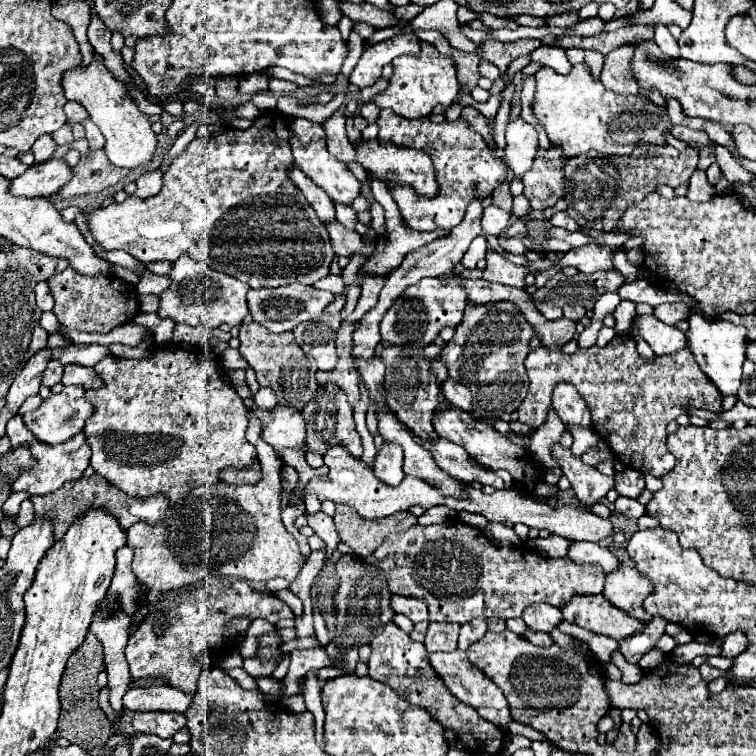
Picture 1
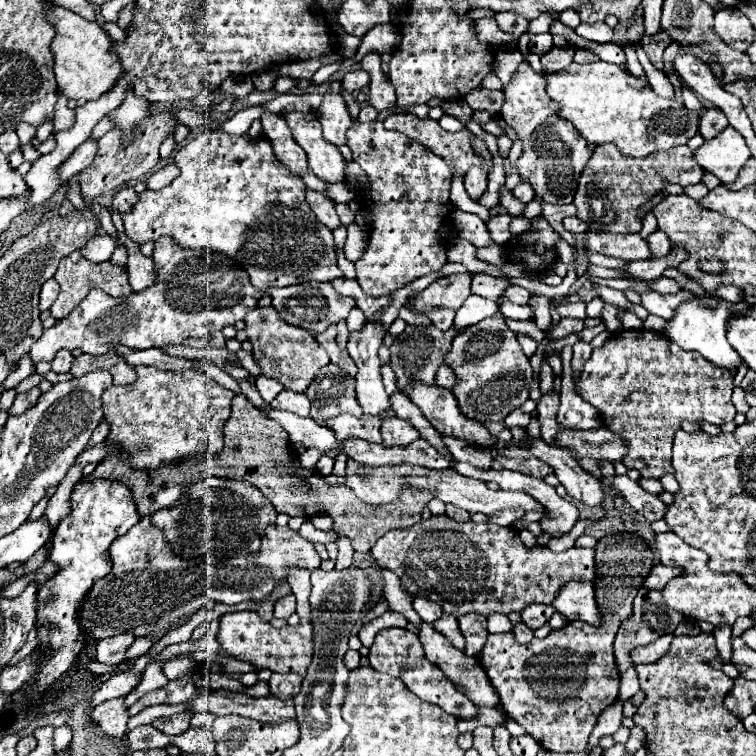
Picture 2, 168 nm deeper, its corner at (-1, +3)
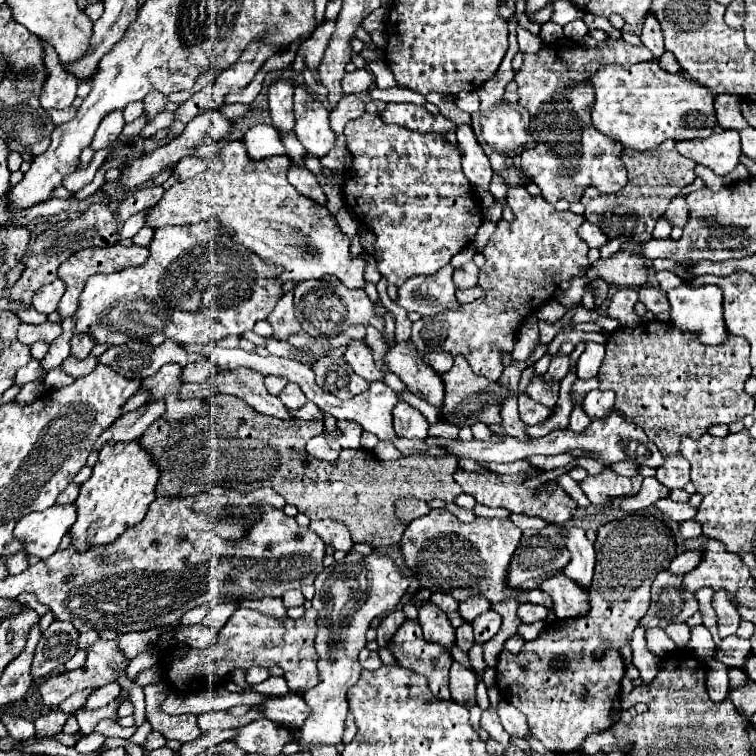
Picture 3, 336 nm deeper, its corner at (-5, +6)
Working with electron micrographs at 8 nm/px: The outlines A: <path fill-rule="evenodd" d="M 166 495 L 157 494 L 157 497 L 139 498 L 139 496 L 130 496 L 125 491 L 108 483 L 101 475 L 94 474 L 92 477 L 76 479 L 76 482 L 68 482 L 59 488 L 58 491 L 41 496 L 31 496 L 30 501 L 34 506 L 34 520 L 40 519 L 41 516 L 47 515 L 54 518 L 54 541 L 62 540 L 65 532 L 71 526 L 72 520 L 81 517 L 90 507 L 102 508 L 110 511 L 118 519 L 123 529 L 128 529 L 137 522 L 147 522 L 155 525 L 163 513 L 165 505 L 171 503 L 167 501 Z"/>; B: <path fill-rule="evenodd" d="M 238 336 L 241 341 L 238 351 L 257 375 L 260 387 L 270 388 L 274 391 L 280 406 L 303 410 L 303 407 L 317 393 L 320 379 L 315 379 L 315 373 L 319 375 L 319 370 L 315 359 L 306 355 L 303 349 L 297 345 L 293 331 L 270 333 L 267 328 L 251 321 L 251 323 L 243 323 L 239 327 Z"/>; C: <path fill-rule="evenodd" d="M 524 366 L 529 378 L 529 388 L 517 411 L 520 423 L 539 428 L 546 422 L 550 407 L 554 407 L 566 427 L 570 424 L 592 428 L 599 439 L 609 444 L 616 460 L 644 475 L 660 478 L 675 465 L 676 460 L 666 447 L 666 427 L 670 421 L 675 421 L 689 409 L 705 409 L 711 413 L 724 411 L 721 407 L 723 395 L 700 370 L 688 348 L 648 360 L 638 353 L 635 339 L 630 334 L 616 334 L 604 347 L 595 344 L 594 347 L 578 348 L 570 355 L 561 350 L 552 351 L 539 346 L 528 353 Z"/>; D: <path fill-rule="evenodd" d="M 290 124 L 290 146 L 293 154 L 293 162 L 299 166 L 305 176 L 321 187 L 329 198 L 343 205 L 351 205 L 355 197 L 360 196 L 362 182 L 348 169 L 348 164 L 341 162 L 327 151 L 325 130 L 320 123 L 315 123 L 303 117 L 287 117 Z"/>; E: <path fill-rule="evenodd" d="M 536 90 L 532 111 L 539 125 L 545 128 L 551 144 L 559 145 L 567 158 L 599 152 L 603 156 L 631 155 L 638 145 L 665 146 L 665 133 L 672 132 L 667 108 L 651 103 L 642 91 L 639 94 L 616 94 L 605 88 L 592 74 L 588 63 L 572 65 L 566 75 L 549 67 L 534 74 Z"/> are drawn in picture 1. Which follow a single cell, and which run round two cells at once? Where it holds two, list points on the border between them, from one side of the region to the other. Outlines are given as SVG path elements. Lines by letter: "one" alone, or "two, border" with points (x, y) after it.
A: one
B: one
C: two, border (552, 406), (550, 396), (555, 387), (561, 381), (569, 382), (586, 404), (592, 427)
D: one
E: one

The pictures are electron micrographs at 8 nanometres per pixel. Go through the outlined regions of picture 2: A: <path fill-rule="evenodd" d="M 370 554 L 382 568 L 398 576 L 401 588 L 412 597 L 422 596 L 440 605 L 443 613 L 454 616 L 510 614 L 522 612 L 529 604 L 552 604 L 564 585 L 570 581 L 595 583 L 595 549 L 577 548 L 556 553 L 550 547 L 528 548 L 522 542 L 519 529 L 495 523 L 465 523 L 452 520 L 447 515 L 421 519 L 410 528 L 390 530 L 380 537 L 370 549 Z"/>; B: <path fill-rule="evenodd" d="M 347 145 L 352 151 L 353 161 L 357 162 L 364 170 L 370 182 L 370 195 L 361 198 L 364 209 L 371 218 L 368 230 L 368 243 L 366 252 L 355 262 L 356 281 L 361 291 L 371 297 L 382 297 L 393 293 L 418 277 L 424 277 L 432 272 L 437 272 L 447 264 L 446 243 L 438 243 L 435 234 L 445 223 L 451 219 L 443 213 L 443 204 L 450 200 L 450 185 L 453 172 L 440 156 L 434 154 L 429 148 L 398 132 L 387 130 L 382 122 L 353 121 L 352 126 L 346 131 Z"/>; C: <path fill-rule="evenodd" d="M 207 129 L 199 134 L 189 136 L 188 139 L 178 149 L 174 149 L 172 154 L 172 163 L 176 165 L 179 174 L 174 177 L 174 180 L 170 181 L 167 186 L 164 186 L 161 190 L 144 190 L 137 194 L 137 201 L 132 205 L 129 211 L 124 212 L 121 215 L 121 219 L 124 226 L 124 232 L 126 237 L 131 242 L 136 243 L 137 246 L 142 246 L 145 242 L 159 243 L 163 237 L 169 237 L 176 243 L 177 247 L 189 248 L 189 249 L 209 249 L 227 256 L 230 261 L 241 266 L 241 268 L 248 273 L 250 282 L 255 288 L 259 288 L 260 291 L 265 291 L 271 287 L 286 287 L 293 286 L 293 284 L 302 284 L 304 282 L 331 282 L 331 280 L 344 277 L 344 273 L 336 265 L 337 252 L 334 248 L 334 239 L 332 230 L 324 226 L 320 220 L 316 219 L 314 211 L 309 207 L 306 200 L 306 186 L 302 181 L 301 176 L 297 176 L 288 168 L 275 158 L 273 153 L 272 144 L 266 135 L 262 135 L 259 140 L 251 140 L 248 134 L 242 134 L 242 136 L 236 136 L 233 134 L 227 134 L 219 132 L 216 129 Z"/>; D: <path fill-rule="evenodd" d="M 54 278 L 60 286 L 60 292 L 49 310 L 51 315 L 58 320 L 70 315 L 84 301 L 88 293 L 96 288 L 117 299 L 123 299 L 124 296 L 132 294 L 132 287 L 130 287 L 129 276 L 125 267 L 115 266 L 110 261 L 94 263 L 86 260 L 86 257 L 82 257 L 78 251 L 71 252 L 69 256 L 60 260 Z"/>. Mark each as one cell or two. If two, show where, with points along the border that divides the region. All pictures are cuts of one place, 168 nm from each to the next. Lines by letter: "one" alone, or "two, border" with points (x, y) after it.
A: one
B: one
C: one
D: one

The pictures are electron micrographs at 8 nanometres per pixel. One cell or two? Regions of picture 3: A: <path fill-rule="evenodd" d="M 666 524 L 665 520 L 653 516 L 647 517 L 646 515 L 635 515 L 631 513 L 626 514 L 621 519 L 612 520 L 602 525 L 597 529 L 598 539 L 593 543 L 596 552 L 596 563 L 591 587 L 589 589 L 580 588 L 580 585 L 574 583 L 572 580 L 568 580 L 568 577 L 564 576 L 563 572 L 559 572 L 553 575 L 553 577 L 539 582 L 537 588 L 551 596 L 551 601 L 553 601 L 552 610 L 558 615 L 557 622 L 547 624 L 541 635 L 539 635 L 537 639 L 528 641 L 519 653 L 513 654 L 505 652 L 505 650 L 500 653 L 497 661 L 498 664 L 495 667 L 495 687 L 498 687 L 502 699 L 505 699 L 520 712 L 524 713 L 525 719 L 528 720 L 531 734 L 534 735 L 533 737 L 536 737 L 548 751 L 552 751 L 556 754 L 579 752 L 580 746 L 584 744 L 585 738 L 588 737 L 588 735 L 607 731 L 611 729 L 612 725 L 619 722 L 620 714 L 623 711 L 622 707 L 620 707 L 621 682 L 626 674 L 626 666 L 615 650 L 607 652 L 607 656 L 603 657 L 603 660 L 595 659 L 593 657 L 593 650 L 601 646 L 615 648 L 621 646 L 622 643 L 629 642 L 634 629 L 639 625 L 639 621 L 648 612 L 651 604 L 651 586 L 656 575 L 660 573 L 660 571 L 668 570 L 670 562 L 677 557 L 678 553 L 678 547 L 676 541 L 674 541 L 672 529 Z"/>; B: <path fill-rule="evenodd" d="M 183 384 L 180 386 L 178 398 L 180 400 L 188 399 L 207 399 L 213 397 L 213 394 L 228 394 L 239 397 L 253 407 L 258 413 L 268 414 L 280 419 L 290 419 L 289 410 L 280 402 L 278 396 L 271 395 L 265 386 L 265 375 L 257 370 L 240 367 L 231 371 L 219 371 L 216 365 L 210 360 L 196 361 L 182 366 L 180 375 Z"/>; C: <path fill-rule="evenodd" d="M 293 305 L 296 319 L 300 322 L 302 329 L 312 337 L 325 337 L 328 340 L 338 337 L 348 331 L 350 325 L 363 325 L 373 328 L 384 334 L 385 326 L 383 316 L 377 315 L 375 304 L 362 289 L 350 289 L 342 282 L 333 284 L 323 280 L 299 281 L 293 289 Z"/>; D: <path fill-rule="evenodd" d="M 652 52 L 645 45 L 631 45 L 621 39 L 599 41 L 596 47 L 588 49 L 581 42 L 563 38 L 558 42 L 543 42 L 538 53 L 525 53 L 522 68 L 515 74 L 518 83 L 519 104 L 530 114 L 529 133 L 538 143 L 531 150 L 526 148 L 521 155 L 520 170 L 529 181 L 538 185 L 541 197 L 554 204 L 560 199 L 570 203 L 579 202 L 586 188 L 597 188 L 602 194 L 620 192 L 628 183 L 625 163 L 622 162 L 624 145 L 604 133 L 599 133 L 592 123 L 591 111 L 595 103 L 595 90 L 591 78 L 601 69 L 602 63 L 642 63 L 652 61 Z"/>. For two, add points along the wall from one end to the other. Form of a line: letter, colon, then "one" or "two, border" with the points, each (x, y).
A: two, border (589, 589), (589, 609), (586, 613), (564, 620), (558, 619)
B: two, border (220, 371), (203, 382), (183, 382)
C: one
D: one

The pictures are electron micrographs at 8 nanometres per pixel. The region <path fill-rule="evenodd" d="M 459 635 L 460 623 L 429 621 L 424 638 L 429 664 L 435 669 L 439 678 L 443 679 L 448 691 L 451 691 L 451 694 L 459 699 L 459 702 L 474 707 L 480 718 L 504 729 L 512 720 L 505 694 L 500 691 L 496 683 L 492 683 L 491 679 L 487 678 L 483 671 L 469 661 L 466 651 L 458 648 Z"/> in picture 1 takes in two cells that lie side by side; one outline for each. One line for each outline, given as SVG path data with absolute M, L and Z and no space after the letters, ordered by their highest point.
M429 621L424 644L428 653L458 649L460 623Z
M458 648L450 652L428 653L428 659L429 664L435 669L439 678L443 679L448 691L451 691L451 694L459 699L459 702L474 707L476 714L479 714L480 718L486 719L486 721L502 729L507 723L511 722L512 717L505 694L500 691L496 683L492 683L491 679L487 678L483 671L469 661L466 651Z

